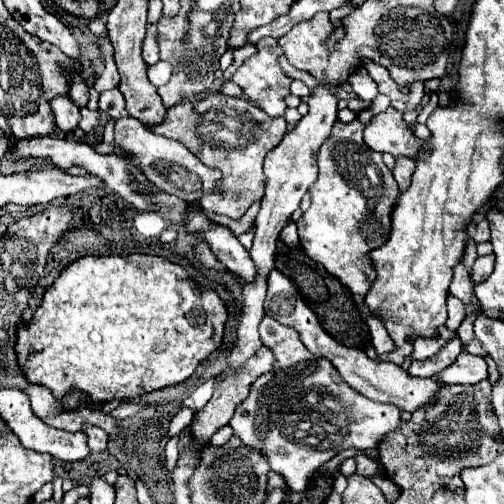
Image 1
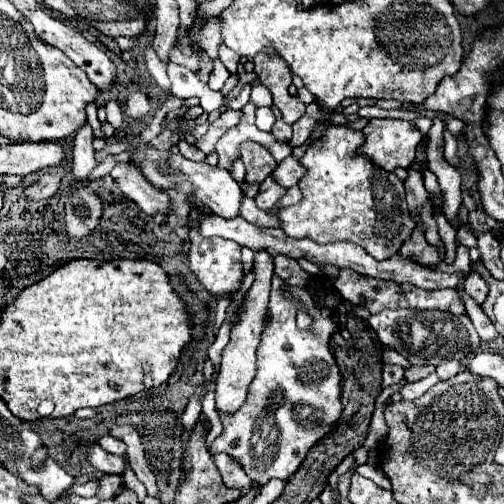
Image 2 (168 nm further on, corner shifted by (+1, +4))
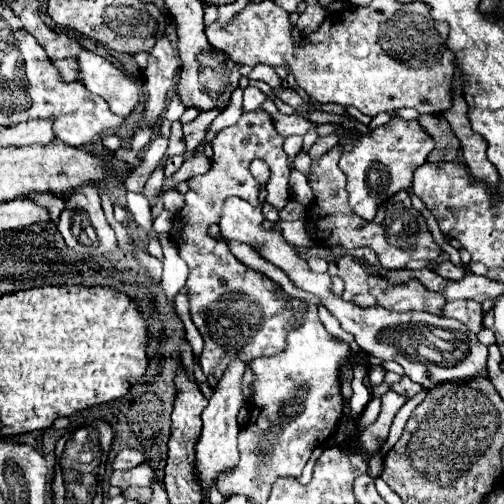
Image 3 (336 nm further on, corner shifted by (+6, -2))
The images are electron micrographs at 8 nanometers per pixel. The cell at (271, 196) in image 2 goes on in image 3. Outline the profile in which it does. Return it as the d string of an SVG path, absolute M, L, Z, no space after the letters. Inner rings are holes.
M264 110L244 112L234 126L220 130L216 134L216 138L212 140L212 148L214 148L212 166L206 174L190 180L190 192L184 196L186 204L176 214L174 226L170 230L170 236L174 236L182 260L190 268L190 274L186 280L186 288L190 292L190 316L192 316L192 322L196 324L196 328L200 330L200 334L204 338L204 350L200 354L200 364L202 364L202 372L206 376L216 374L216 378L220 378L220 372L224 372L224 364L228 364L228 360L232 360L232 356L244 356L244 360L250 362L256 356L272 356L272 354L284 350L284 336L288 334L288 324L292 324L292 312L288 312L288 308L284 308L284 300L276 300L276 296L272 296L272 284L274 282L270 278L266 278L264 274L244 266L240 260L236 260L232 256L232 252L228 250L228 246L224 242L210 238L206 232L208 224L218 222L218 216L222 212L222 204L228 196L248 200L253 206L260 204L258 199L260 184L253 176L250 176L250 170L248 170L248 164L254 158L264 160L270 168L270 180L266 182L266 186L268 186L266 188L266 192L268 192L266 202L270 202L276 210L286 206L286 202L290 200L290 192L288 192L290 168L288 168L288 154L284 152L282 144L284 144L284 138L278 136L278 132L272 128L272 120Z

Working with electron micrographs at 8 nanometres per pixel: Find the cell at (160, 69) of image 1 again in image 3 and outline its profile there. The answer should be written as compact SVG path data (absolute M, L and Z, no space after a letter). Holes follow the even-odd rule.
M248 86L248 88L244 90L244 102L242 102L242 110L244 110L244 112L256 110L256 108L260 108L260 104L262 104L266 98L268 98L268 96L266 96L266 94L262 94L258 88Z

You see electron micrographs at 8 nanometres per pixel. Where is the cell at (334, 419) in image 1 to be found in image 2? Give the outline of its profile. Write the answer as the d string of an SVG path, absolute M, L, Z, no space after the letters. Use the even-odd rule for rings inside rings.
M281 276L271 278L271 298L269 298L269 310L271 318L269 324L263 330L261 344L257 348L257 376L249 386L249 394L245 404L235 412L235 414L223 414L223 434L213 442L211 454L227 454L235 460L239 460L243 472L255 482L255 484L267 484L273 478L289 480L301 462L305 460L307 452L311 446L321 440L333 426L337 424L341 416L341 374L337 368L337 362L329 350L329 340L331 334L339 330L337 322L333 322L333 310L329 308L317 308L309 290L303 286L289 286L283 282ZM281 290L293 290L301 302L305 302L305 310L313 314L313 330L301 330L297 328L295 316L297 316L297 306L293 302L285 302L281 298Z

